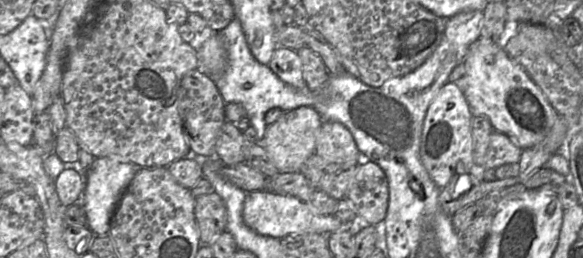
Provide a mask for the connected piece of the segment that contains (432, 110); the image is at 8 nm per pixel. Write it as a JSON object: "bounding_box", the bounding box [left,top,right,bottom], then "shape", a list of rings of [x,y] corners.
{"bounding_box":[420,82,475,189],"shape":[[[446,82],[428,107],[421,134],[420,158],[439,189],[443,189],[457,174],[469,174],[475,164],[472,116],[464,93],[454,82]]]}

